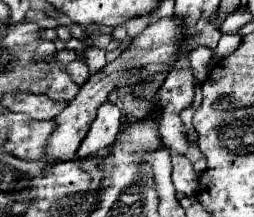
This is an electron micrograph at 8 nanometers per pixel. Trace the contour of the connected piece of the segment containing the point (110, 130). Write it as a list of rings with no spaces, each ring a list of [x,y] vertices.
[[[104,103],[98,109],[98,115],[88,131],[88,135],[84,137],[82,145],[78,147],[78,157],[90,157],[94,153],[98,153],[100,149],[106,149],[114,143],[118,131],[122,127],[122,113],[116,105],[112,103]]]

